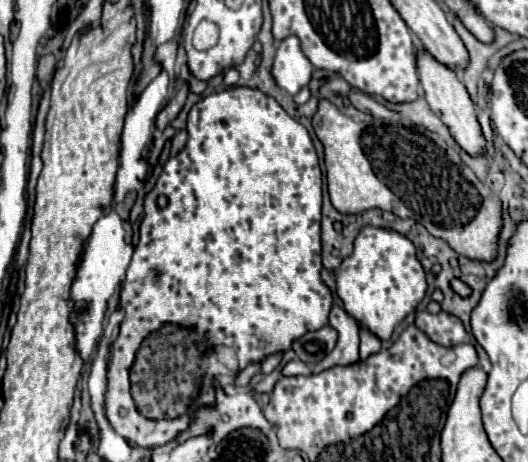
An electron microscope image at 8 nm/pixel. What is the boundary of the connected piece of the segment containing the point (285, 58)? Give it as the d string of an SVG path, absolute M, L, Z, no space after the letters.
M289 36L281 40L273 62L273 76L277 84L295 96L305 84L309 84L311 74L313 74L313 66L307 60L307 56L303 56L299 38Z

